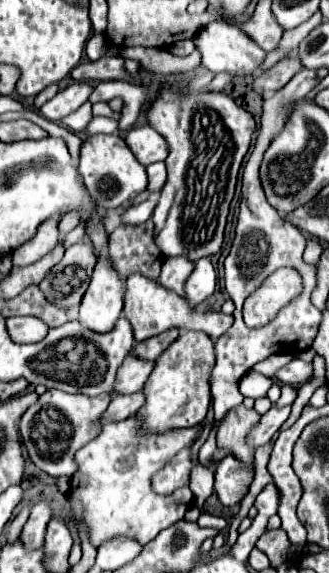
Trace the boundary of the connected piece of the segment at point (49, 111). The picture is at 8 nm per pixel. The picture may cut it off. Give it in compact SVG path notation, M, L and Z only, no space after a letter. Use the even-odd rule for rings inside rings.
M75 83L65 89L61 89L53 99L49 99L39 111L49 121L59 121L61 117L77 111L91 95L91 85L87 83Z

